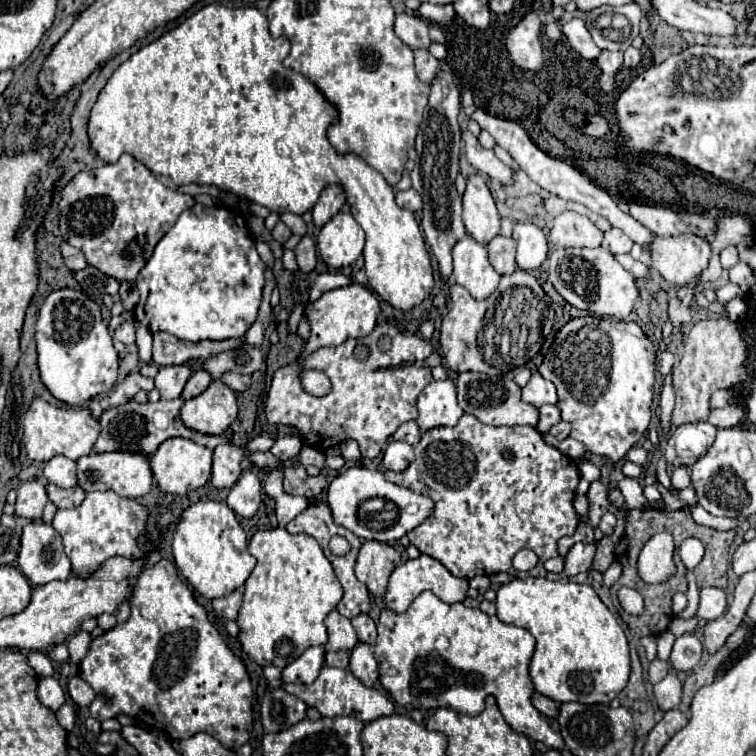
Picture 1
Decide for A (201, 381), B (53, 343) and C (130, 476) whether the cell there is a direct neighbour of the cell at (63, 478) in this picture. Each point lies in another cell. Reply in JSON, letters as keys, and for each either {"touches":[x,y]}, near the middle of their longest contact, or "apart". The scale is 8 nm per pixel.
{"A":"apart","B":"apart","C":{"touches":[75,472]}}

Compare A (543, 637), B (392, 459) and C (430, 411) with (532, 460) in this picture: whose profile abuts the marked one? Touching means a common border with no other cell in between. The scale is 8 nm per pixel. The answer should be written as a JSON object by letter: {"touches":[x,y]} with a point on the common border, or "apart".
{"A":{"touches":[542,577]},"B":{"touches":[408,467]},"C":{"touches":[443,426]}}

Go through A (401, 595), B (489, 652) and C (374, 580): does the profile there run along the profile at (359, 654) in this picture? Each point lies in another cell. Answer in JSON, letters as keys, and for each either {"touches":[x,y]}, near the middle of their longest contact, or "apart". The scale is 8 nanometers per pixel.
{"A":"apart","B":{"touches":[377,665]},"C":"apart"}

